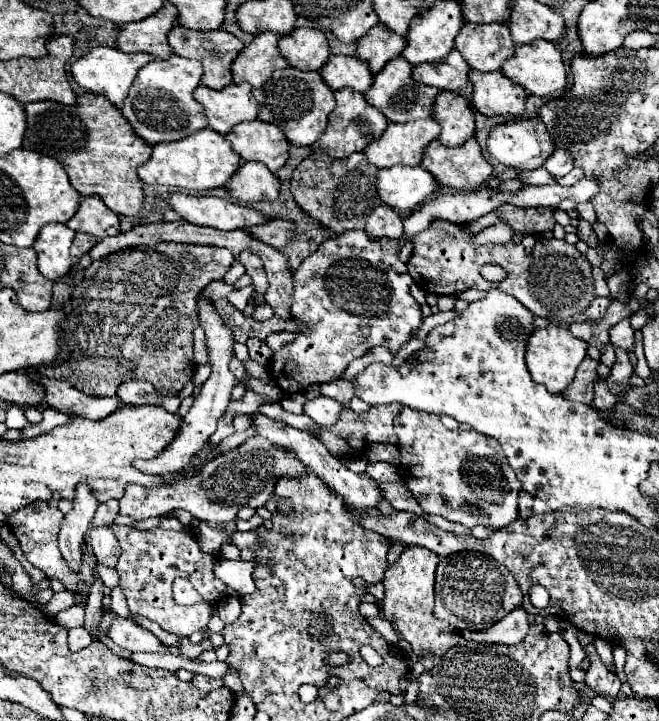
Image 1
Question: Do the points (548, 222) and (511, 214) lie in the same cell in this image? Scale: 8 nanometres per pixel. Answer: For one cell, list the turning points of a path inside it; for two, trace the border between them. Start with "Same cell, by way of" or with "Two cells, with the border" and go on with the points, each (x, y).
Same cell, by way of (511, 215)

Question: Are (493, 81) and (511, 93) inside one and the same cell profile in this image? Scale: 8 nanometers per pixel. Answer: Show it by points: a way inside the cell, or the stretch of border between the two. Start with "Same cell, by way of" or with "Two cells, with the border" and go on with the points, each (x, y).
Same cell, by way of (499, 93)

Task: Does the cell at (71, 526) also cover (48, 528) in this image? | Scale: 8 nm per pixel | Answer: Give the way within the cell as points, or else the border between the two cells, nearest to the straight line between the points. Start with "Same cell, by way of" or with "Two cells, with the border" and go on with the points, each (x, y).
Two cells, with the border (65, 516), (58, 532), (58, 546), (66, 564), (74, 572), (80, 572), (80, 568), (83, 566), (82, 548), (85, 545)

